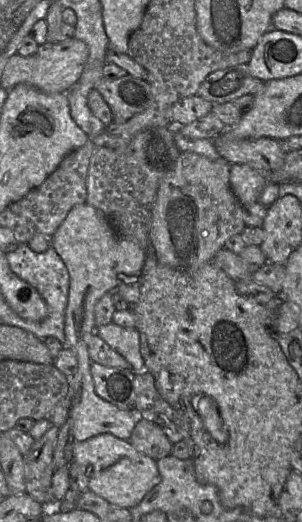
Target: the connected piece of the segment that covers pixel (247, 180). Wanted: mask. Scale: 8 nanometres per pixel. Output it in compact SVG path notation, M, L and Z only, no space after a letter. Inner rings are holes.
M230 164L229 180L242 206L256 203L261 191L269 183L260 172L244 164Z

